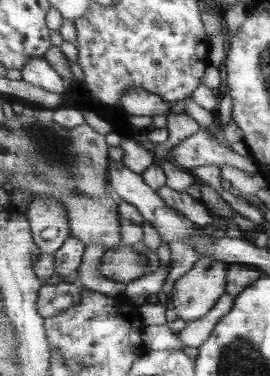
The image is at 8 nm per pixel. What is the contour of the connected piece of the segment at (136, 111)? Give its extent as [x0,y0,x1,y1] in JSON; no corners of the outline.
[122,88,169,117]

